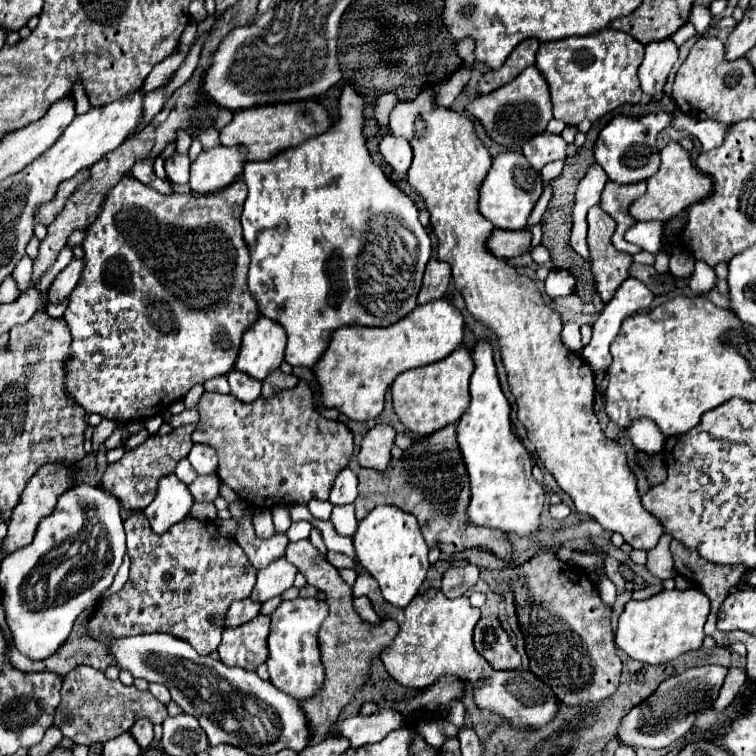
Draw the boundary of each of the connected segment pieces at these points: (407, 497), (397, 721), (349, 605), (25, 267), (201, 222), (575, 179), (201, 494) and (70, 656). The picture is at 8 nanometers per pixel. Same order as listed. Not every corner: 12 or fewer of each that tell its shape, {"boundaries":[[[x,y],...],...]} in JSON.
{"boundaries":[[[457,423],[413,437],[385,471],[361,469],[355,515],[381,503],[415,515],[443,553],[513,543],[467,517]],[[395,709],[355,715],[331,731],[349,739],[351,747],[375,743],[403,727]],[[309,539],[285,559],[325,593],[317,635],[325,681],[303,701],[311,745],[363,687],[399,631],[365,623],[353,589]],[[25,255],[13,277],[17,281],[29,279],[33,271],[33,261]],[[121,177],[85,229],[65,391],[117,423],[259,319],[243,179]],[[593,137],[567,157],[551,181],[543,245],[555,269],[577,279],[575,293],[593,301],[587,261],[569,245],[575,189],[593,163]],[[197,477],[189,491],[197,503],[219,497],[219,477]],[[91,609],[78,617],[57,655],[29,659],[15,647],[7,659],[21,671],[65,675],[79,665],[105,671],[111,647],[85,635]]]}

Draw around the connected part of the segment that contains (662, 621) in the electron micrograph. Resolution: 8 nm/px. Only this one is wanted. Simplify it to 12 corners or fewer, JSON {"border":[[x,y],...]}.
{"border":[[699,589],[631,599],[615,643],[659,665],[703,645]]}

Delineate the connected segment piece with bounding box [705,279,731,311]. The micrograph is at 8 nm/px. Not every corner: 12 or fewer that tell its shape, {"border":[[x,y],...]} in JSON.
{"border":[[717,281],[715,289],[705,297],[717,307],[729,309],[729,285]]}

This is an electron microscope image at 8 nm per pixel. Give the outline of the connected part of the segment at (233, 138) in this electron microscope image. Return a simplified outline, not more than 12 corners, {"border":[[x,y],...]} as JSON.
{"border":[[317,101],[249,107],[219,131],[267,161],[331,127]]}

